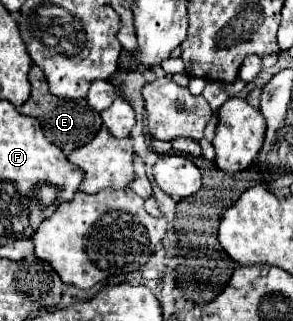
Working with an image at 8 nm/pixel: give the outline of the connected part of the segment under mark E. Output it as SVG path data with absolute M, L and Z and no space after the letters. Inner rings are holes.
M32 66L30 70L30 84L32 84L32 94L26 102L20 104L20 112L26 116L34 116L40 120L42 130L46 134L46 138L52 144L58 144L66 154L72 152L78 146L84 146L86 142L90 142L96 132L102 128L102 118L100 112L96 112L94 108L90 108L84 102L74 102L74 100L66 100L66 98L58 98L54 94L50 94L48 90L48 80L44 76L44 72L38 66Z

